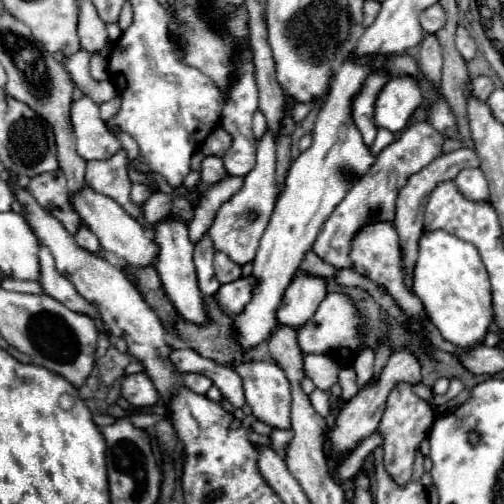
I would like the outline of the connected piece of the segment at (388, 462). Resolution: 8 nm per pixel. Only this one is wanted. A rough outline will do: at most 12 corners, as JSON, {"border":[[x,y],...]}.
{"border":[[399,382],[377,430],[385,470],[405,484],[435,414]]}

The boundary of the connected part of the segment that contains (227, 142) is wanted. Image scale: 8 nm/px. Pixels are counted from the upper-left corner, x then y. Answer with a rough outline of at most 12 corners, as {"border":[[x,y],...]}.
{"border":[[217,126],[203,142],[203,154],[223,156],[231,134]]}

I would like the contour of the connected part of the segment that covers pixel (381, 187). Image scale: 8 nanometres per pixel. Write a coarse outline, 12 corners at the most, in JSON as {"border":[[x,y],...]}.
{"border":[[429,122],[409,126],[375,158],[313,244],[335,268],[367,224],[395,220],[411,174],[441,154]]}

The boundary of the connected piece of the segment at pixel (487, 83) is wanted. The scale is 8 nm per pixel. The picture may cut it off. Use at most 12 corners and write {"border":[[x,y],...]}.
{"border":[[487,76],[471,82],[471,92],[485,102],[493,92],[493,82]]}

